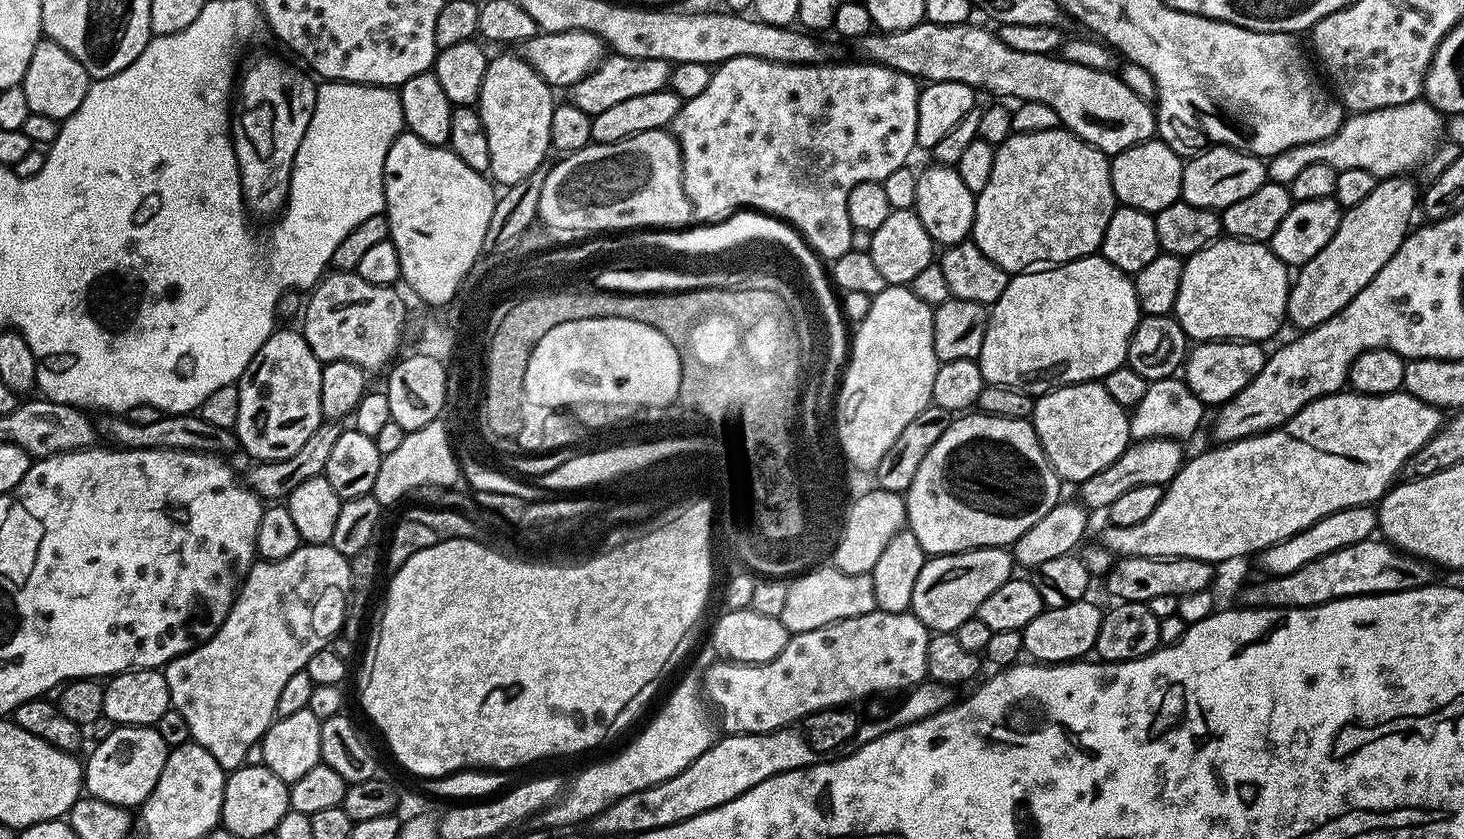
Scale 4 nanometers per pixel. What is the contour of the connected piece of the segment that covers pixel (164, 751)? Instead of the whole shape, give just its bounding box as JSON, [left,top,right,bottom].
[84,724,170,810]

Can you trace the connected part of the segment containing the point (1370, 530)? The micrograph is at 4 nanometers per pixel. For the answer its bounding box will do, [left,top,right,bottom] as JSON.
[1258,506,1378,576]

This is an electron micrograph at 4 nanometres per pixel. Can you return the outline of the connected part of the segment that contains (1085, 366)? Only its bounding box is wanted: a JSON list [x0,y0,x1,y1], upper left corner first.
[978,254,1142,394]

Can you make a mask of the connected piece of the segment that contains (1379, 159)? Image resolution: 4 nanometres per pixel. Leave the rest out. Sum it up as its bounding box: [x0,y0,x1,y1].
[1266,98,1444,185]

